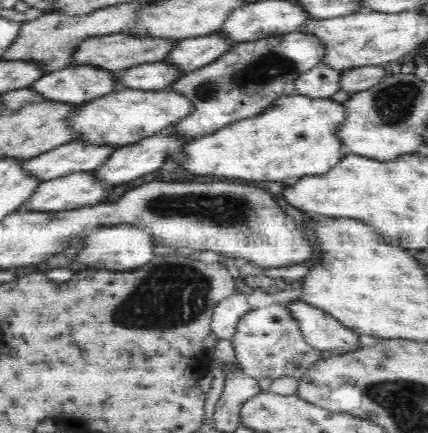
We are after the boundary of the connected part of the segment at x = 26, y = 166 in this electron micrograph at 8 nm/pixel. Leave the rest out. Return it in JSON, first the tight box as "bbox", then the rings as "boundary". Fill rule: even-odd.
{"bbox":[19,141,116,183],"boundary":[[[72,141],[30,159],[21,160],[19,166],[24,175],[42,183],[72,173],[90,172],[114,149],[116,147],[99,148]]]}

